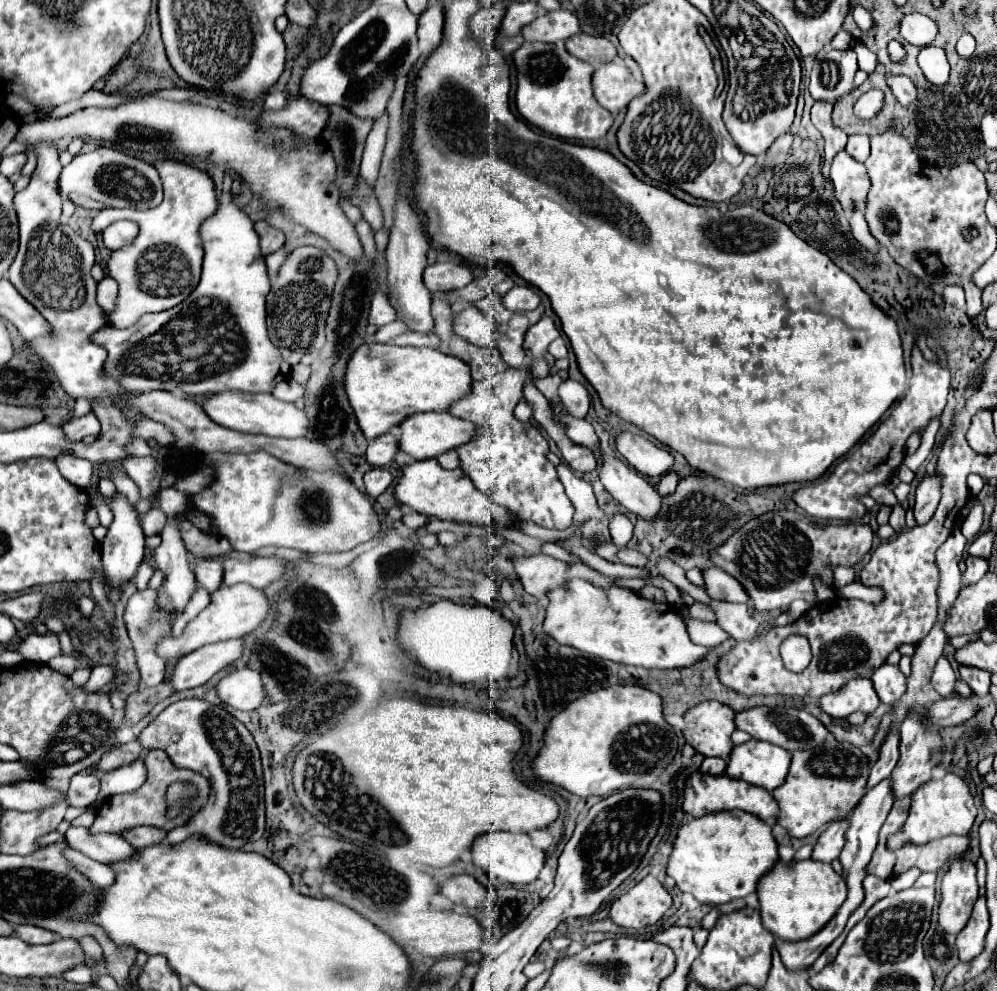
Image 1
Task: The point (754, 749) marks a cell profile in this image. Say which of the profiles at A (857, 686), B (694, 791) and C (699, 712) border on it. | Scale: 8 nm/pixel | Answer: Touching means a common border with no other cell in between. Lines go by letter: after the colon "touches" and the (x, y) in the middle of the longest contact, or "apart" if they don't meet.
A: apart
B: touches (747, 782)
C: touches (730, 753)

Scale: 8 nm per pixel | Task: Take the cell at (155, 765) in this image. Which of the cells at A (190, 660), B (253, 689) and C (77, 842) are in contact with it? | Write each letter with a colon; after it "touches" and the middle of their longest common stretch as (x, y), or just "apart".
A: apart
B: apart
C: touches (103, 832)

